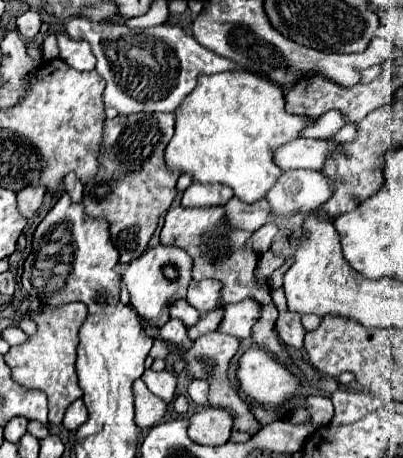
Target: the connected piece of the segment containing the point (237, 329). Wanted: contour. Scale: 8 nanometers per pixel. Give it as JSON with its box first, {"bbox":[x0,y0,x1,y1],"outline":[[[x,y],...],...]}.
{"bbox":[219,299,261,339],"outline":[[[253,299],[227,305],[219,331],[235,335],[237,339],[245,339],[251,335],[251,327],[257,323],[259,317],[261,317],[261,305]]]}

